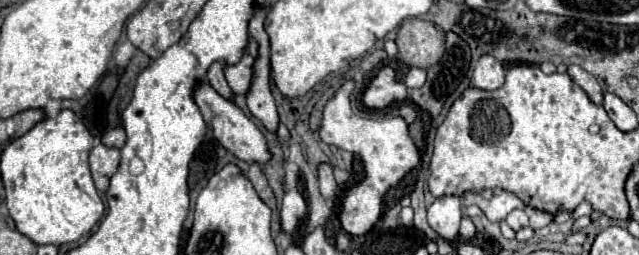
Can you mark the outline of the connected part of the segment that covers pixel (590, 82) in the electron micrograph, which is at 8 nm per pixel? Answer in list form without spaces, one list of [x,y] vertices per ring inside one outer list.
[[[570,65],[570,67],[568,67],[568,75],[576,81],[576,85],[578,85],[578,87],[582,87],[582,89],[586,91],[586,95],[590,97],[590,101],[592,101],[592,103],[602,105],[604,91],[602,91],[602,87],[600,87],[600,83],[596,81],[596,77],[594,77],[594,75],[590,75],[588,71],[584,71],[584,69],[582,69],[582,67],[578,67],[578,65]]]

